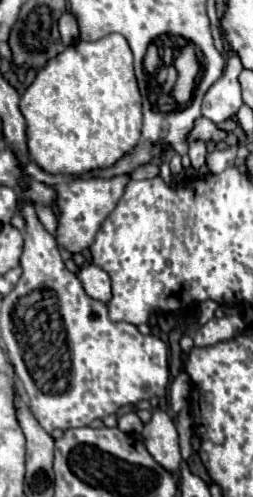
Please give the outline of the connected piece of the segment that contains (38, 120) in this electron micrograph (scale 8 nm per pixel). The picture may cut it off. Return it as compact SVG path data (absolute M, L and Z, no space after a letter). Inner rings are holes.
M110 34L102 40L96 42L76 42L72 46L68 46L64 52L60 52L56 58L52 58L46 68L42 68L34 82L28 86L28 90L24 92L24 96L20 98L20 110L26 118L26 138L28 138L28 152L30 158L48 174L68 174L68 176L78 176L78 174L86 174L86 172L94 172L94 170L104 170L114 166L122 156L130 154L138 142L140 142L140 134L142 134L142 98L138 92L138 84L134 78L134 68L132 68L132 50L126 42L124 36L120 34Z

